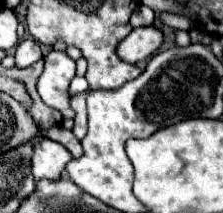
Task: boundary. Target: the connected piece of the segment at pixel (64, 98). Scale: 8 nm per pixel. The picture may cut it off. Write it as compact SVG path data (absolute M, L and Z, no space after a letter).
M51 50L45 56L45 68L37 82L41 100L59 110L63 118L75 118L73 108L69 106L69 84L75 78L75 62L65 52Z

